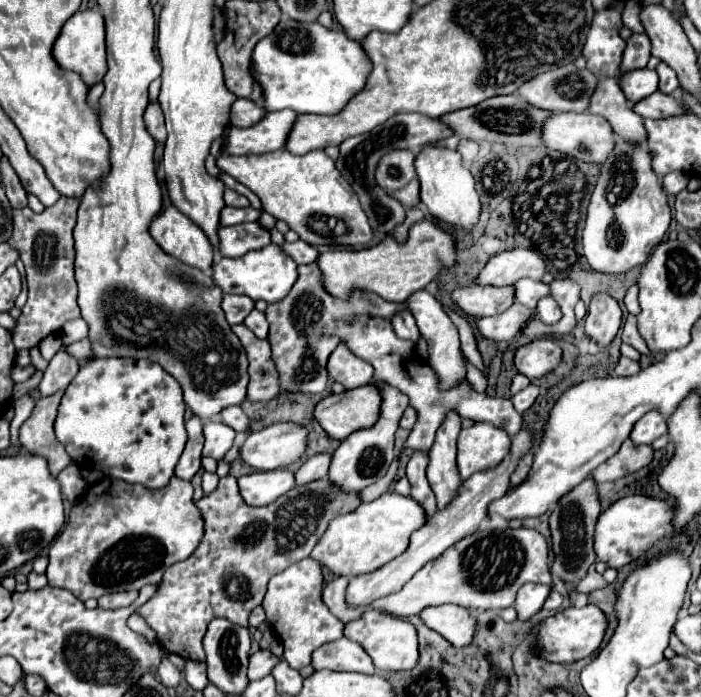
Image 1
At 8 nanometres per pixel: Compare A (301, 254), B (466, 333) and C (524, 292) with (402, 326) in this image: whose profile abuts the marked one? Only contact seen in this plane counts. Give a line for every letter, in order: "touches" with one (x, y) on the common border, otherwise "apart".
A: apart
B: apart
C: apart

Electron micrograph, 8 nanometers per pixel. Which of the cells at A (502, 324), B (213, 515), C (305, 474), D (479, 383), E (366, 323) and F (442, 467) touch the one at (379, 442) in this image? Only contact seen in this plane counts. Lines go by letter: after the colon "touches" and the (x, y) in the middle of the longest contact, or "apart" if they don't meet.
A: apart
B: touches (341, 489)
C: touches (329, 466)
D: apart
E: touches (398, 390)
F: apart

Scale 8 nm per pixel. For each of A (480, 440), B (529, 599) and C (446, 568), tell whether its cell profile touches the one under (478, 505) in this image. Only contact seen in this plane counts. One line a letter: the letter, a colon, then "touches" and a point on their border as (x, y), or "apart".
A: touches (492, 467)
B: apart
C: touches (423, 566)

